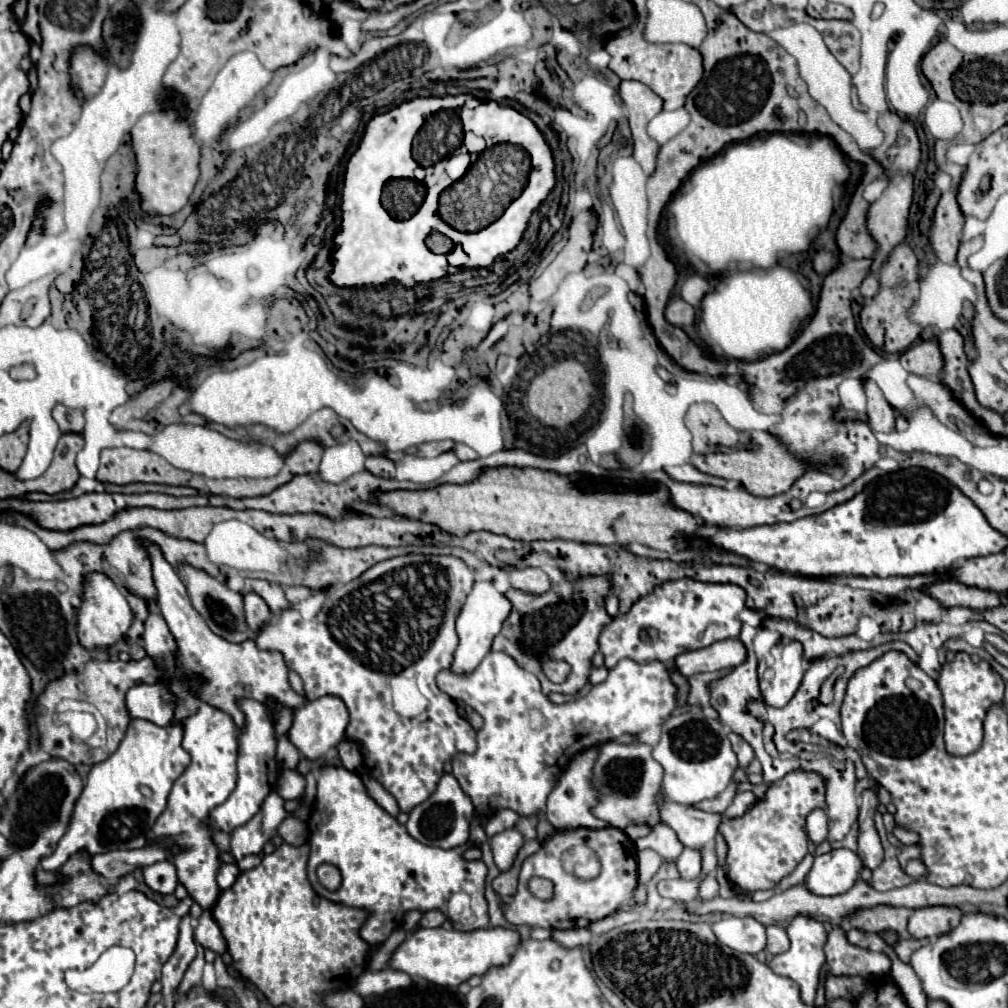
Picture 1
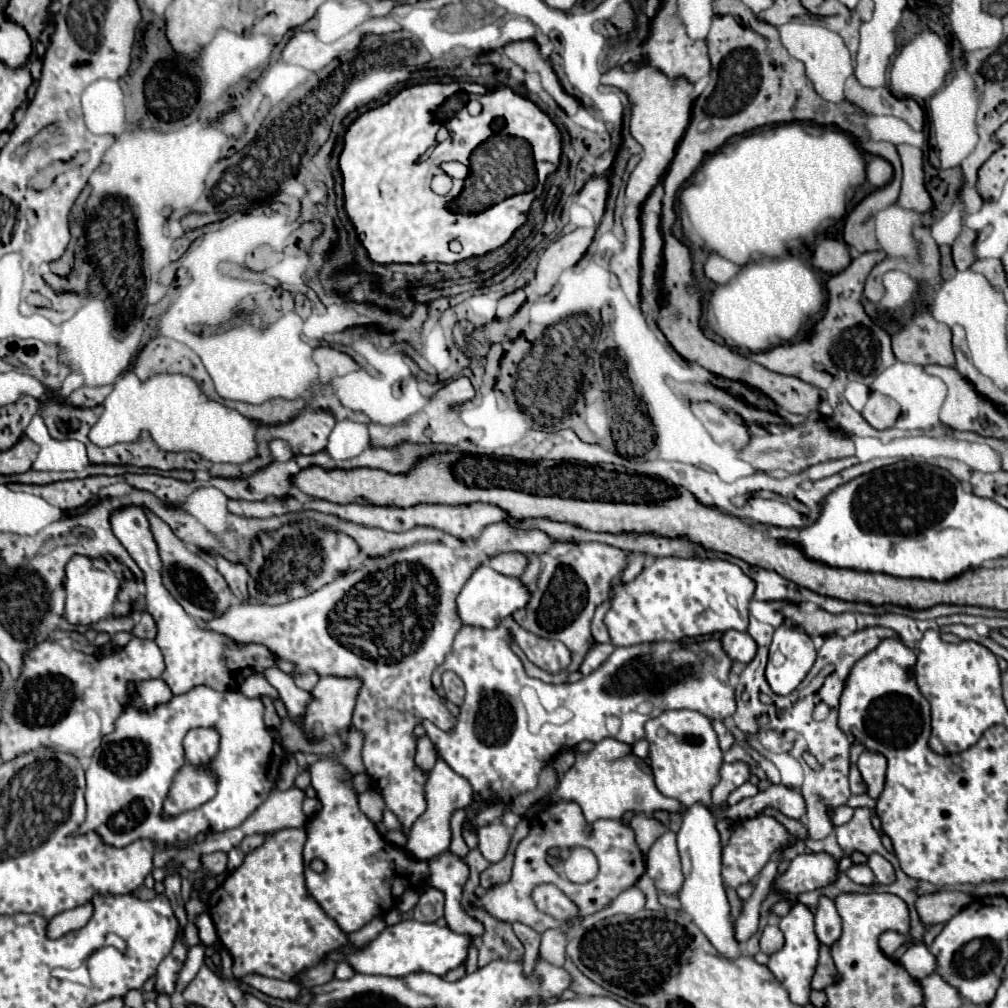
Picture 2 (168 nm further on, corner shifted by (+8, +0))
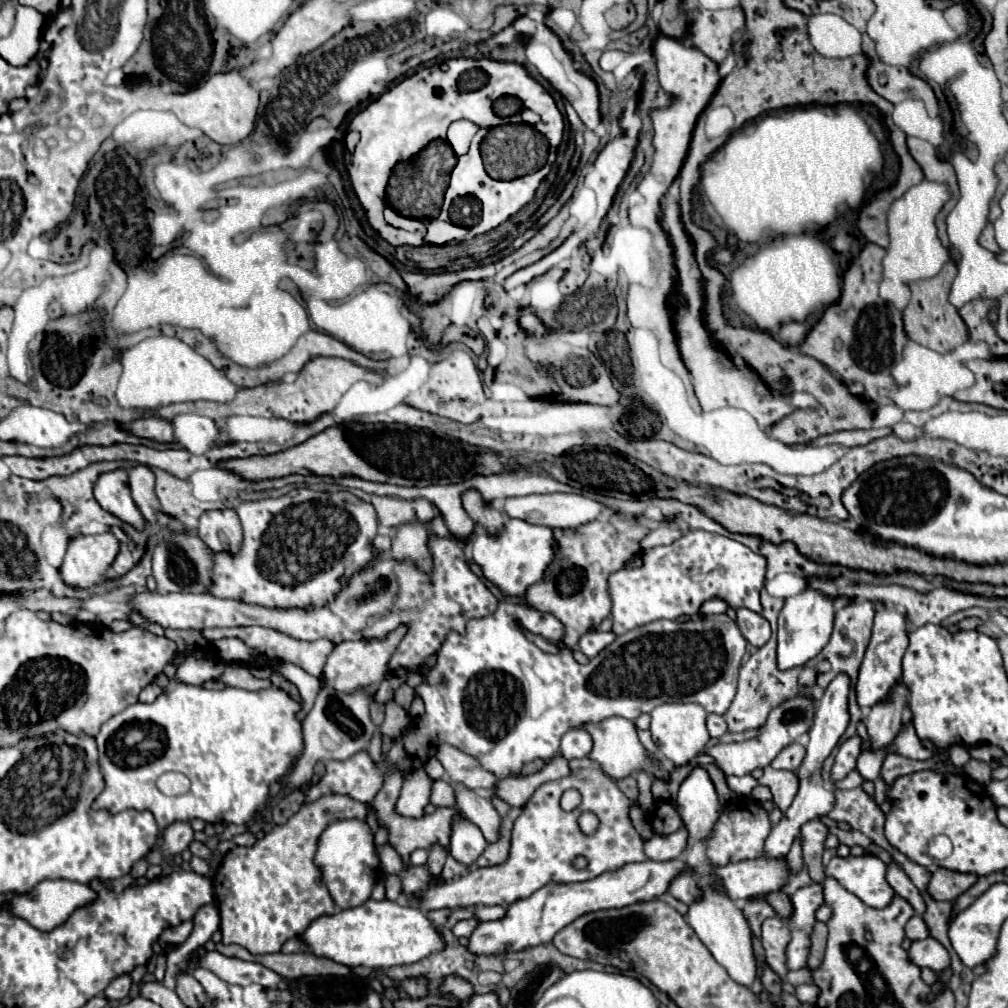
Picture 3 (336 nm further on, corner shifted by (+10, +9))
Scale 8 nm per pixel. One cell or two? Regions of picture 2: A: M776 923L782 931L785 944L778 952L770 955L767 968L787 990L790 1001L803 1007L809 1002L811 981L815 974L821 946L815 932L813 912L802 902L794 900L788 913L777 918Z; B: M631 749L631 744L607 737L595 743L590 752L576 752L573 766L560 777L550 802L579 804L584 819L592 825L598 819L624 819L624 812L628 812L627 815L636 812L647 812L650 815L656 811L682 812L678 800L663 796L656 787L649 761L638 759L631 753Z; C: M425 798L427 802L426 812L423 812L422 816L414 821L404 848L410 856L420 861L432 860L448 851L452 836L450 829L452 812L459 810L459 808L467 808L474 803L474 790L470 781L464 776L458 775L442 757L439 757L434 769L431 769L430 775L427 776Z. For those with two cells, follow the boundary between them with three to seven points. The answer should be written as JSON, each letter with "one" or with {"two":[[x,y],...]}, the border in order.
{"A":"one","B":"one","C":"one"}

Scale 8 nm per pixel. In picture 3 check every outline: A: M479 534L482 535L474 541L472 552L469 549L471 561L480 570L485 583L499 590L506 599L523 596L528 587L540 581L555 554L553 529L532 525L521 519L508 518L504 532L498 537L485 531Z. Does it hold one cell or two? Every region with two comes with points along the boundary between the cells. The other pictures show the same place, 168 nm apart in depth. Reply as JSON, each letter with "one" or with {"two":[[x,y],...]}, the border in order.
{"A":"one"}

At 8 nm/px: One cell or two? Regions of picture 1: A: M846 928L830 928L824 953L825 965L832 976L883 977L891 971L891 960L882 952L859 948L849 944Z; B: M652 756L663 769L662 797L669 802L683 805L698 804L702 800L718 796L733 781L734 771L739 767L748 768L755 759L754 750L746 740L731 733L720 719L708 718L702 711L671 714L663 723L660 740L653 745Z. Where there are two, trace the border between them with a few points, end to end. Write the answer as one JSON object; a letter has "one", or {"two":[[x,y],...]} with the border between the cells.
{"A":"one","B":{"two":[[730,732],[728,734],[730,746],[739,766]]}}

